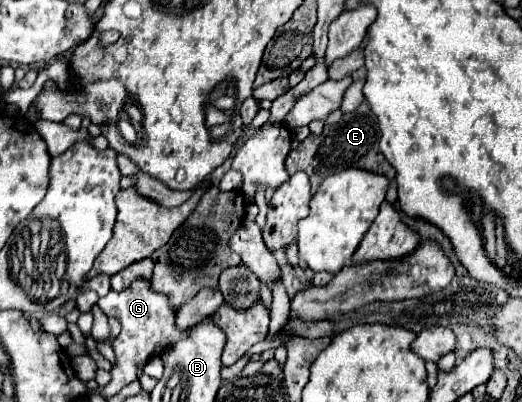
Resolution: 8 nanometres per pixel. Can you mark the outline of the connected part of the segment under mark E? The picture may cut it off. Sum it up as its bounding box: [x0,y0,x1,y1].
[286,102,384,192]

